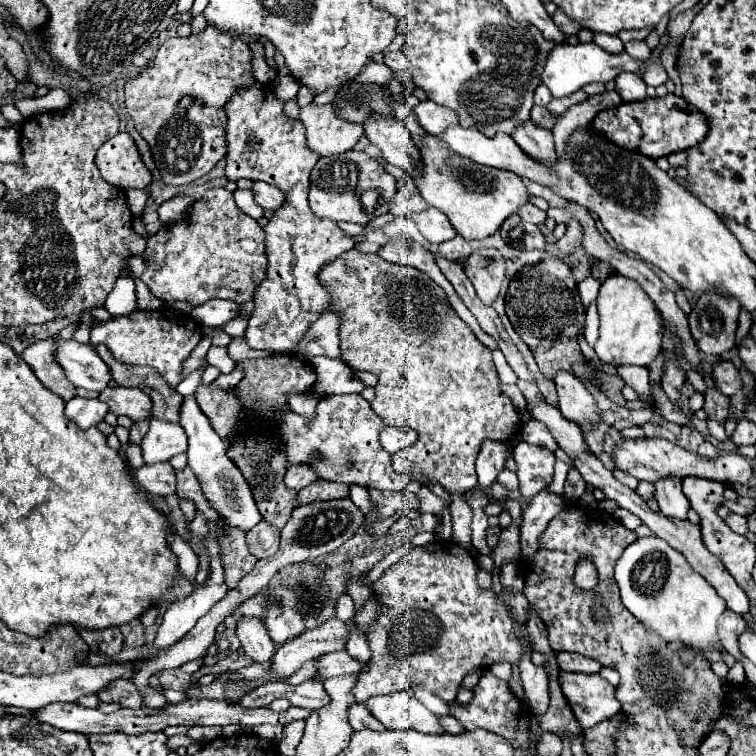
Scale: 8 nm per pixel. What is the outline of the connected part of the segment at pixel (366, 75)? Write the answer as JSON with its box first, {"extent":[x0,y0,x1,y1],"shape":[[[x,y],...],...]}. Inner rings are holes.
{"extent":[356,62,394,84],"shape":[[[370,62],[370,66],[366,66],[366,70],[362,72],[360,78],[356,78],[356,82],[376,82],[376,84],[390,84],[390,80],[394,80],[394,72],[386,66],[386,64],[376,64]]]}

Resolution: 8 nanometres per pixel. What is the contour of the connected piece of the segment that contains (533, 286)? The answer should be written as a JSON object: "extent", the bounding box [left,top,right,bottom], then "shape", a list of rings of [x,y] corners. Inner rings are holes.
{"extent":[506,260,626,406],"shape":[[[546,260],[546,262],[534,264],[534,266],[524,266],[512,278],[512,282],[508,286],[506,314],[508,314],[514,330],[518,332],[518,336],[532,350],[540,372],[548,380],[554,380],[560,370],[566,370],[578,378],[592,382],[614,404],[626,406],[626,398],[622,396],[622,388],[626,386],[626,382],[618,374],[604,380],[606,372],[594,370],[580,352],[578,336],[586,328],[586,312],[584,312],[584,304],[580,300],[576,278],[572,274],[572,268],[566,262]]]}

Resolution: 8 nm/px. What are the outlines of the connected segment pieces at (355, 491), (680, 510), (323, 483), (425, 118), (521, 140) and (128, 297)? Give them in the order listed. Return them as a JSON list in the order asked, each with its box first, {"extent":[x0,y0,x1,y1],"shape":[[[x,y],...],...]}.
[{"extent":[350,484,372,512],"shape":[[[350,484],[350,498],[352,498],[352,502],[356,506],[360,506],[362,512],[368,512],[370,506],[372,506],[372,502],[368,498],[368,490],[364,486],[360,486],[360,484]]]},{"extent":[656,478,690,520],"shape":[[[666,478],[662,482],[656,482],[656,500],[660,506],[660,512],[672,518],[684,520],[690,510],[690,502],[682,492],[682,480],[676,478]]]},{"extent":[298,478,348,504],"shape":[[[318,478],[310,486],[302,488],[298,494],[300,494],[298,498],[302,504],[310,504],[314,500],[334,500],[334,498],[348,496],[348,486],[340,484],[340,482],[330,482],[330,480]]]},{"extent":[416,100,458,134],"shape":[[[430,100],[420,102],[416,108],[416,116],[420,126],[428,132],[428,134],[442,134],[442,130],[446,130],[446,126],[458,124],[458,116],[454,114],[454,110],[450,108],[442,108]]]},{"extent":[512,122,556,168],"shape":[[[526,122],[526,126],[518,126],[518,130],[512,134],[512,138],[532,160],[546,164],[548,168],[552,168],[556,164],[554,138],[552,138],[550,130],[534,126],[532,122]]]},{"extent":[106,276,136,316],"shape":[[[128,276],[118,278],[114,290],[108,294],[106,306],[112,316],[126,316],[136,310],[136,292],[134,292],[134,280]]]}]

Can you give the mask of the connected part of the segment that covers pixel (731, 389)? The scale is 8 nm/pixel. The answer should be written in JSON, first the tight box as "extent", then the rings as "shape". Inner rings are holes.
{"extent":[712,362,744,396],"shape":[[[720,362],[720,364],[716,364],[712,376],[716,380],[718,392],[722,392],[726,396],[732,396],[732,394],[736,394],[736,392],[740,392],[744,388],[742,376],[738,374],[738,370],[736,370],[736,366],[732,362]]]}

